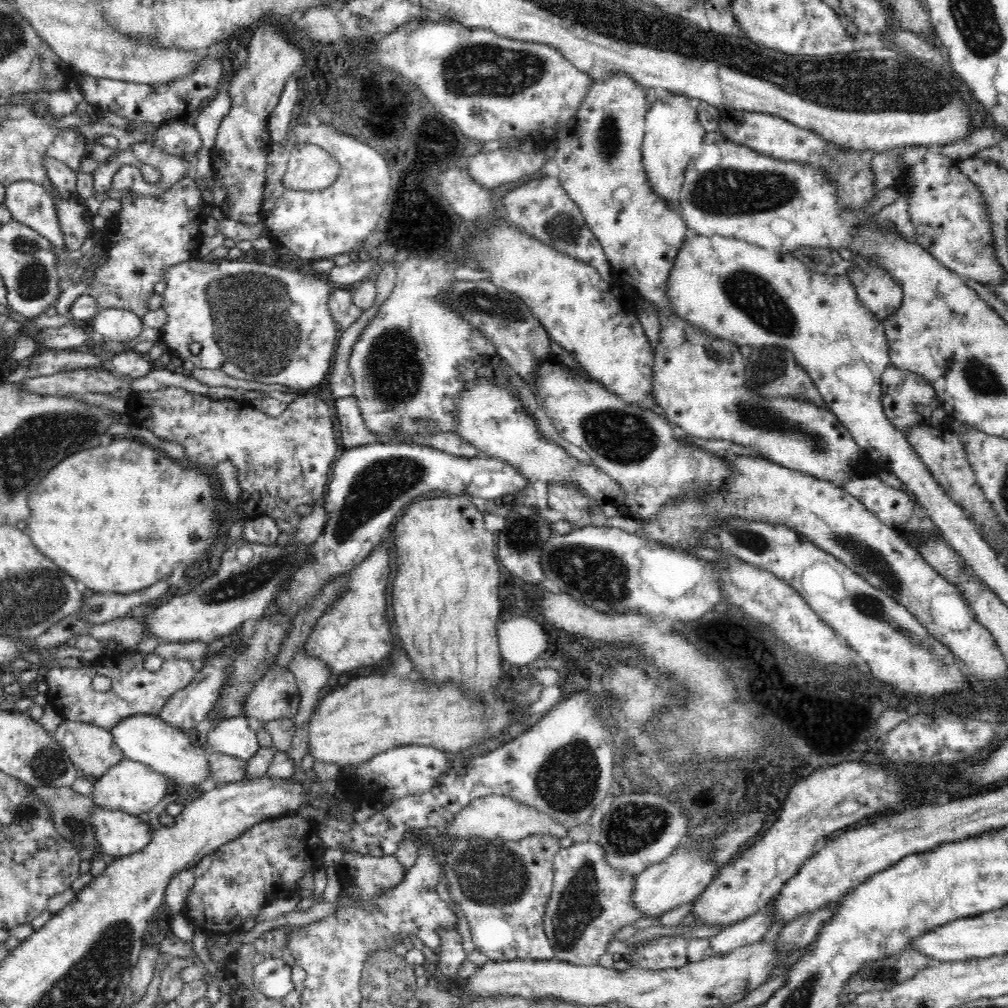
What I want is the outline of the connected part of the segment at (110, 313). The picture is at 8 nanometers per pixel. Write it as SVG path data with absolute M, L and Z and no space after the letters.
M122 308L102 309L92 319L93 330L113 342L128 342L144 329L141 317Z

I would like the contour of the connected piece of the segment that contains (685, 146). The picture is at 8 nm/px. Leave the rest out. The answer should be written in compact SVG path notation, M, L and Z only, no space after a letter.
M669 93L652 104L645 116L645 135L641 146L642 164L652 191L667 202L679 205L684 182L685 160L698 152L705 130L699 122L697 110L688 103L684 94Z

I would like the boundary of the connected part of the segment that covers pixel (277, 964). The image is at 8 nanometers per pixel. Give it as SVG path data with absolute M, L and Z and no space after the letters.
M276 956L266 959L254 967L255 990L270 999L284 999L294 988L290 975L290 966L284 960Z

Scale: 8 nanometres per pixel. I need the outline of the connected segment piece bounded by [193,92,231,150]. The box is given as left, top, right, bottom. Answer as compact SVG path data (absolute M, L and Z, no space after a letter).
M220 92L202 108L196 117L194 126L199 132L203 147L211 150L215 144L221 120L228 114L231 98L226 92Z

